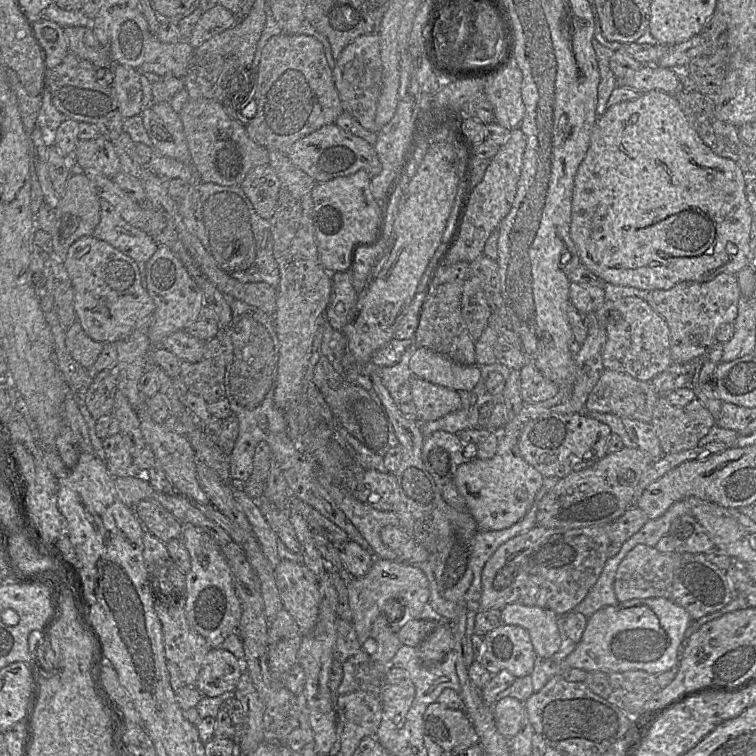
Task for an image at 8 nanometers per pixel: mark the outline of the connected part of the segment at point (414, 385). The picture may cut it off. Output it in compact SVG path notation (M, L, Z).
M416 376L410 382L410 389L416 407L414 418L419 423L437 420L461 407L460 394L456 390Z

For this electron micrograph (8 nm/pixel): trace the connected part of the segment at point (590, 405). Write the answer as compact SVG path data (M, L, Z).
M604 369L588 395L585 410L587 412L610 413L619 417L628 417L650 423L658 397L659 395L650 381L640 381L628 374Z

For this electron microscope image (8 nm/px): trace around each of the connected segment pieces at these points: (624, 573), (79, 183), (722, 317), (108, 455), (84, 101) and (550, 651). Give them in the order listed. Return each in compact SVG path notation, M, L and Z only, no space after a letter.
M637 544L619 563L613 589L618 603L632 599L668 598L670 599L674 569L681 554L662 553L655 547Z
M75 170L66 184L66 191L56 208L42 204L34 217L35 226L52 236L52 253L50 259L53 263L64 263L71 245L79 238L93 235L101 218L100 197L95 192L87 171Z
M720 273L707 282L684 281L668 290L652 290L645 301L667 323L670 331L671 360L675 363L693 362L716 342L716 332L726 323L733 323L741 296L737 275Z
M121 433L114 434L103 440L103 460L109 473L115 477L137 475L132 466L132 456Z
M69 53L60 65L47 69L45 74L45 88L51 92L52 102L61 113L69 119L97 125L102 135L115 142L124 132L126 119L120 113L113 81L112 67L97 67L73 53Z
M516 603L501 609L502 623L526 629L539 658L551 658L561 645L557 616L552 610L543 607Z

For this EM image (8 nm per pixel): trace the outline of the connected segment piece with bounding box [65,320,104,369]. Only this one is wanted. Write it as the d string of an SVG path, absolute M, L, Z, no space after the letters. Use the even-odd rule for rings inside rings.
M78 320L66 330L65 343L73 359L86 369L95 363L104 346L90 338Z

